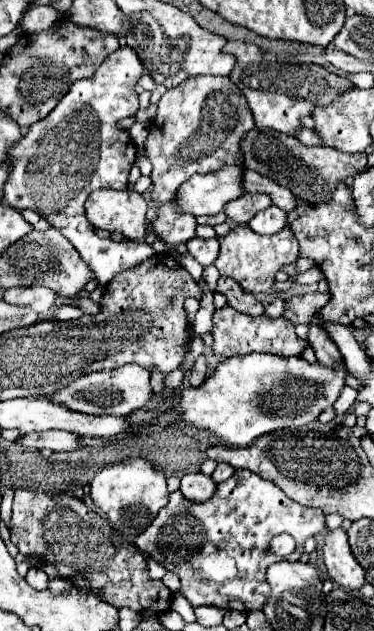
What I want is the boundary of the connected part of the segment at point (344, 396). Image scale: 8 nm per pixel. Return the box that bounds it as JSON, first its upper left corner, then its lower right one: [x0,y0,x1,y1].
[333,386,357,416]

